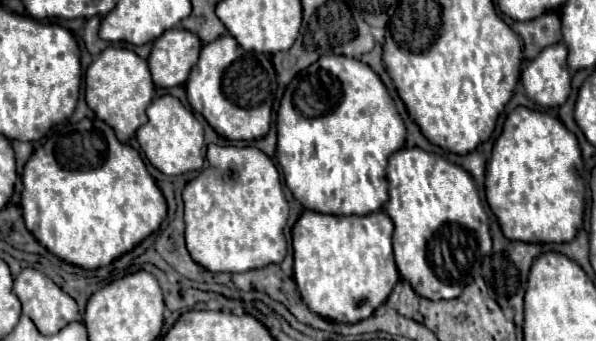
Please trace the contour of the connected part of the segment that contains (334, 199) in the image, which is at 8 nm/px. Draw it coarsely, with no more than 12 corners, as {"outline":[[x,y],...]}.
{"outline":[[362,61],[286,87],[275,160],[312,211],[368,215],[406,127]]}

